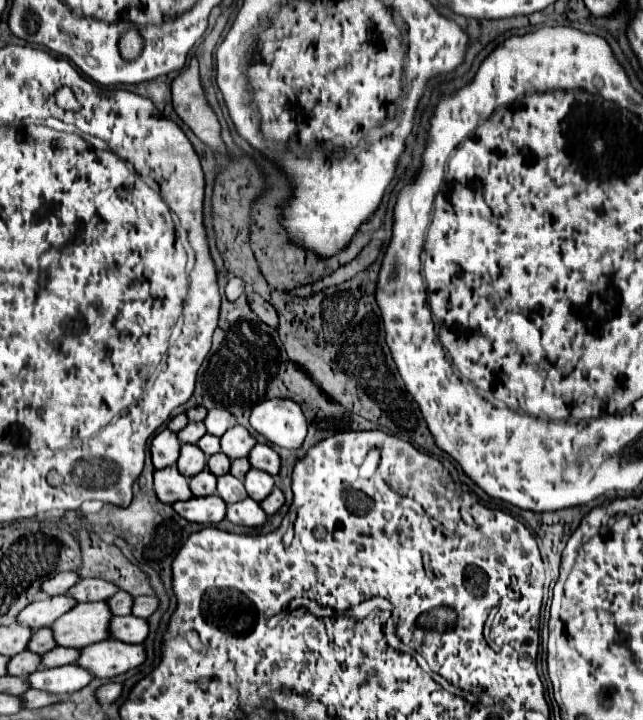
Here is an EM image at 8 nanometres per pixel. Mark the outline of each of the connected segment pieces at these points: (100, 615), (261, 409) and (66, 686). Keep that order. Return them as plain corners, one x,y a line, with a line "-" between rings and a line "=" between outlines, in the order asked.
82,602
54,622
54,638
60,646
84,648
110,638
112,612
106,602
=
272,398
260,402
252,410
250,424
272,444
294,450
302,446
308,432
308,422
302,408
288,398
=
68,664
60,668
44,668
30,676
30,686
38,690
48,690
54,694
72,694
82,690
94,680
90,672
78,664

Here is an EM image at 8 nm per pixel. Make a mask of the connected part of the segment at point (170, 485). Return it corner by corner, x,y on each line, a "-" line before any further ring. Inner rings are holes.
168,466
154,472
154,490
164,504
192,498
192,490
176,466

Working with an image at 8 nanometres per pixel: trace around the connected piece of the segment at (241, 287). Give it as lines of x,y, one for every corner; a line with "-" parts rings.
232,278
228,280
228,286
226,286
226,298
228,300
236,300
238,296
242,296
246,290
246,282
242,278

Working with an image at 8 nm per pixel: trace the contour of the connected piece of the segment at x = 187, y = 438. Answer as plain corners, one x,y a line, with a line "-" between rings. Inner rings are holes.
190,422
182,432
178,432
178,438
182,444
196,444
202,436
206,434
206,426
204,422

